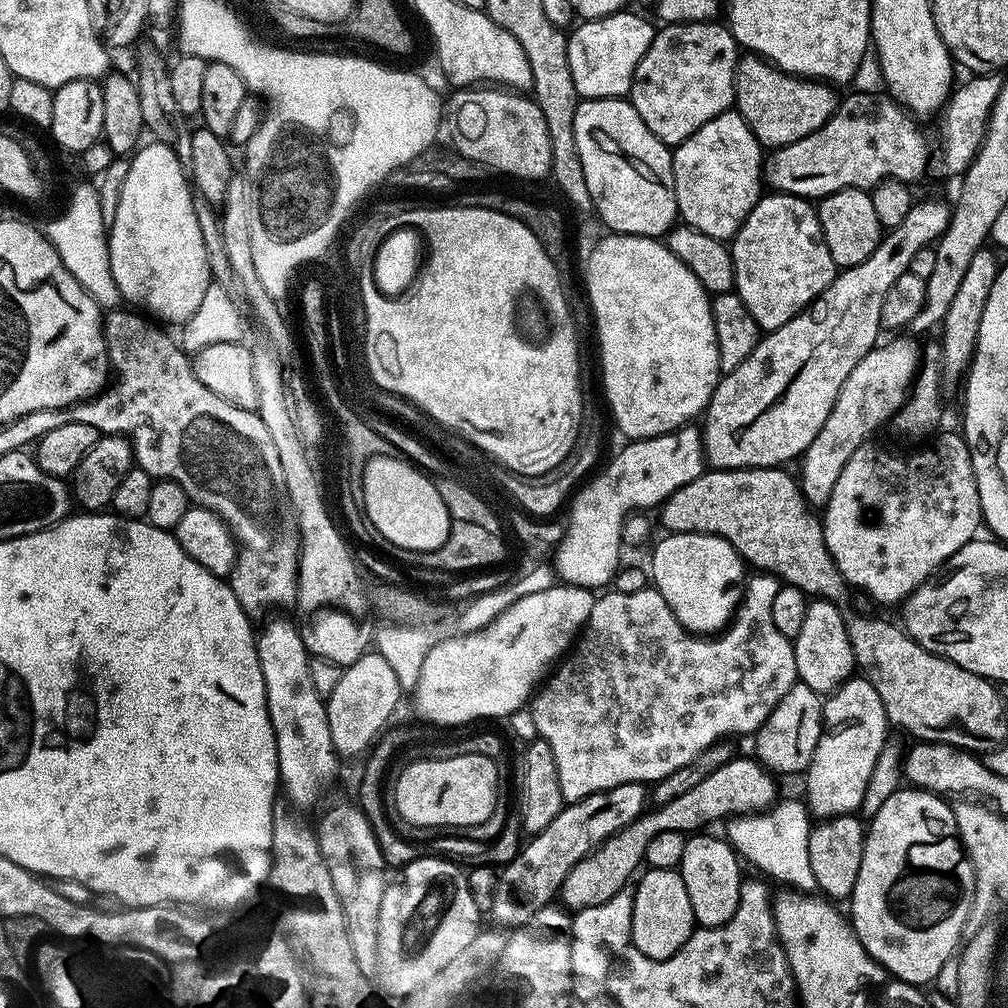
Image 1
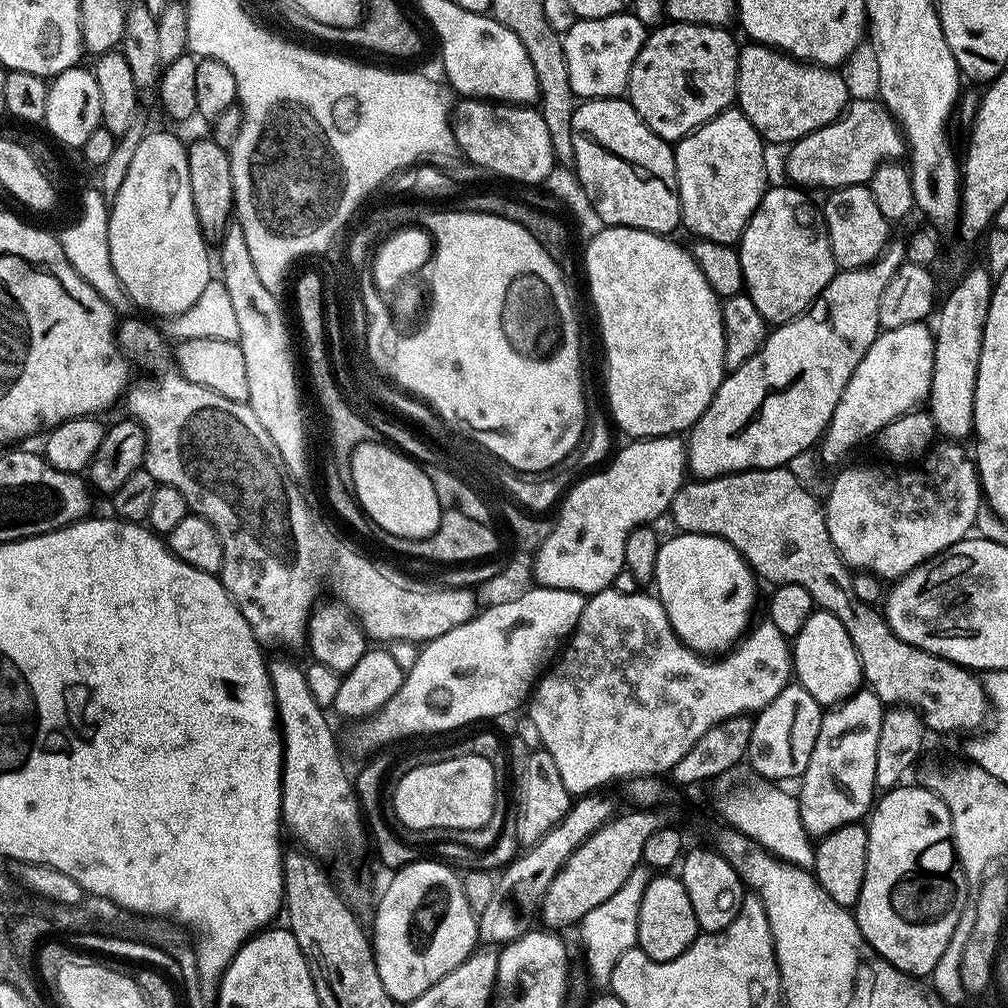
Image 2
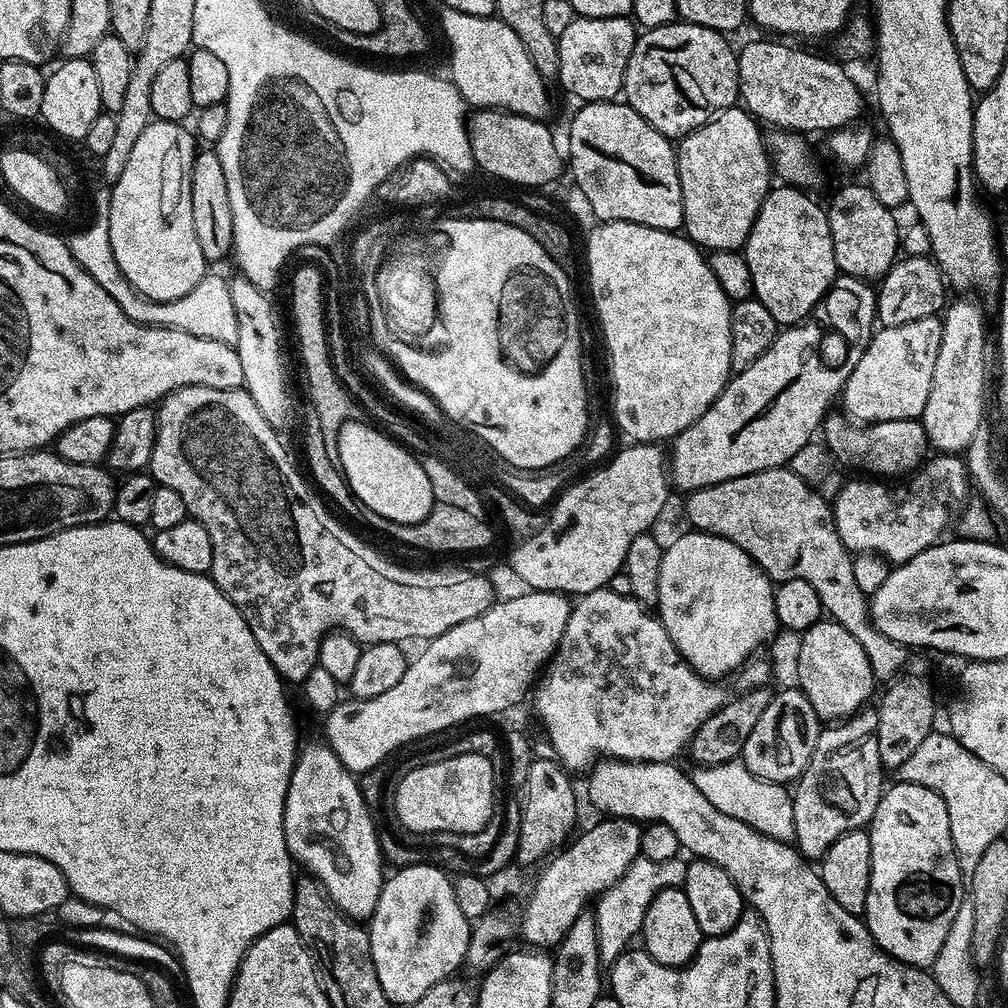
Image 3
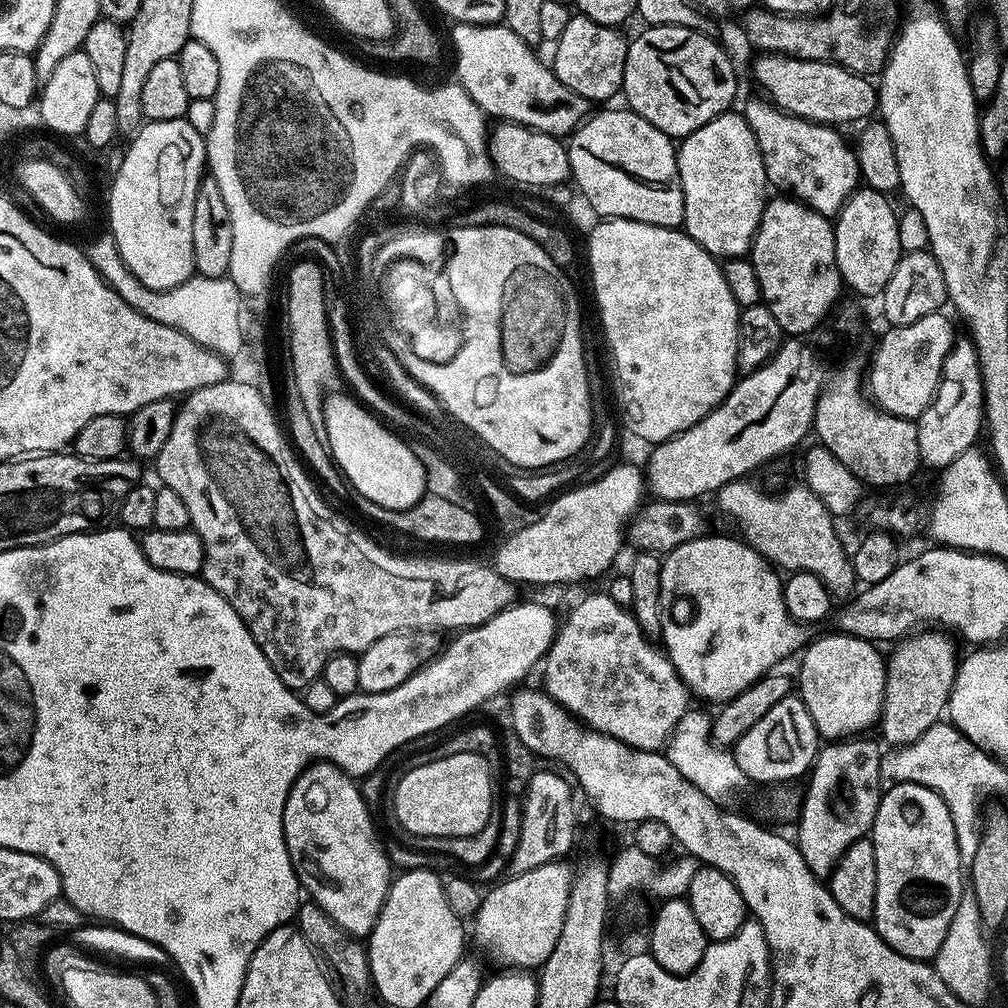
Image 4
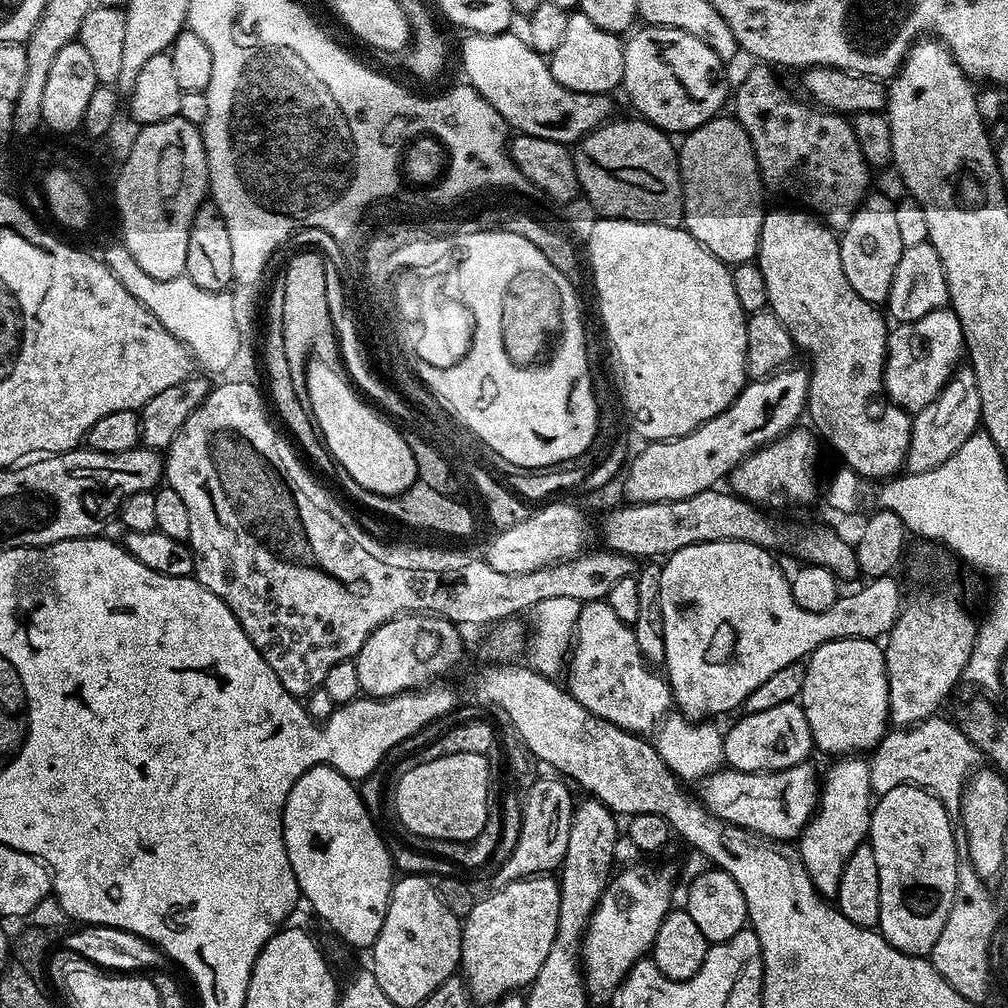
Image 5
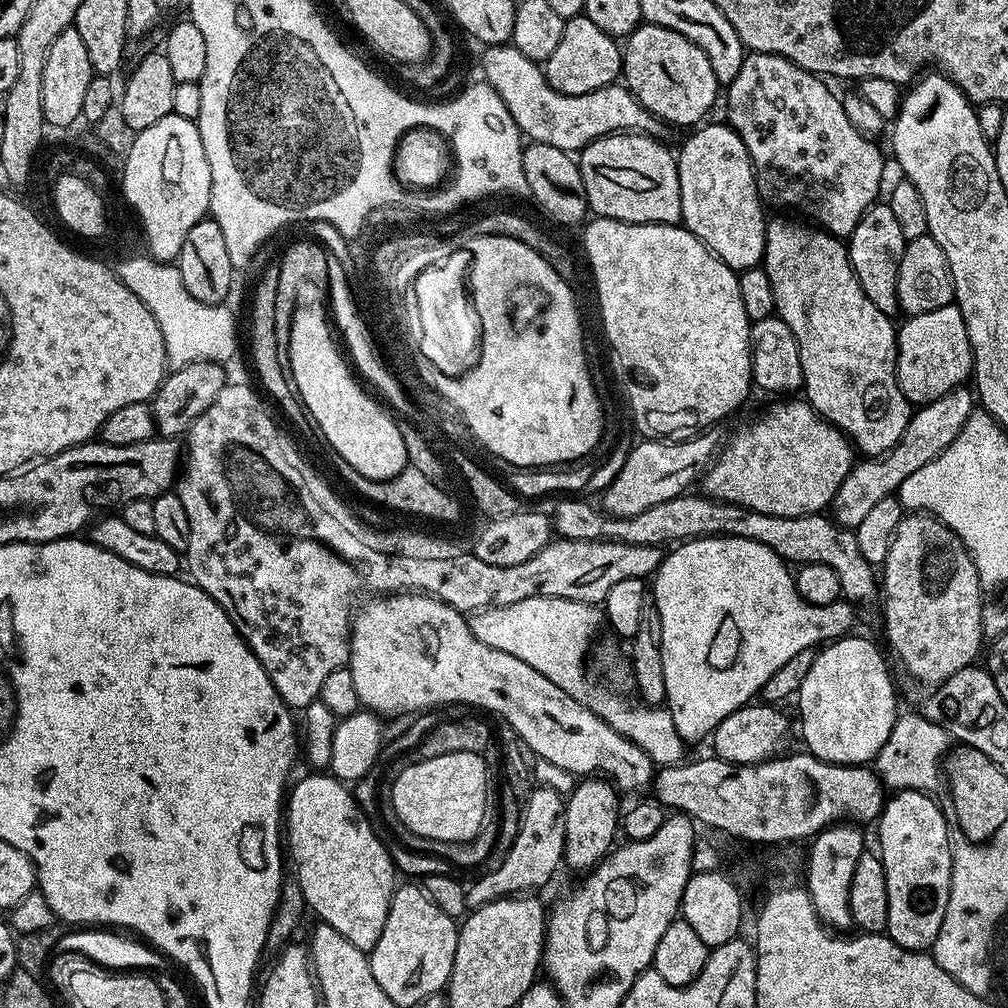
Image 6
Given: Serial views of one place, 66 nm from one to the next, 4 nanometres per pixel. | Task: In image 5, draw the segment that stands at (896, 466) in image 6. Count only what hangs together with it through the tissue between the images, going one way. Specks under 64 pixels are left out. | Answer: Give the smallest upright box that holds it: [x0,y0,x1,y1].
[904,366,982,472]

